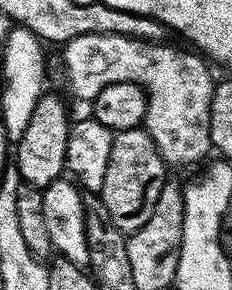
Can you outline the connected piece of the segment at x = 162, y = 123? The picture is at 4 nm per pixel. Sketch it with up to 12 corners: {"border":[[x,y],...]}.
{"border":[[113,33],[63,46],[90,103],[114,83],[148,96],[165,166],[212,149],[214,80],[199,52]]}

